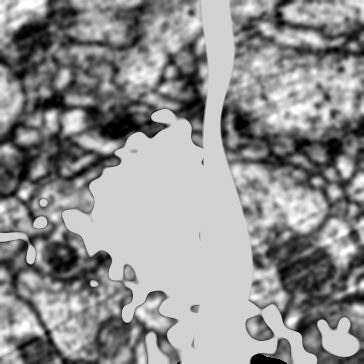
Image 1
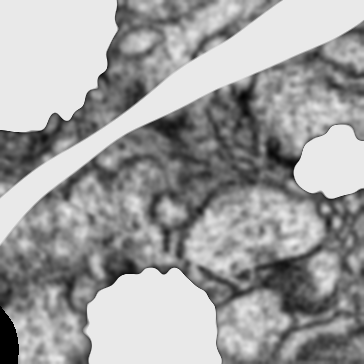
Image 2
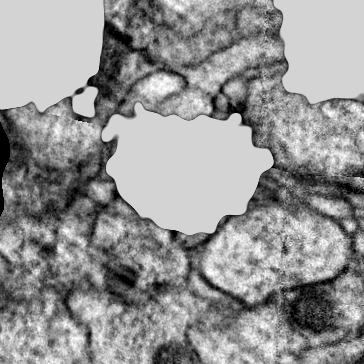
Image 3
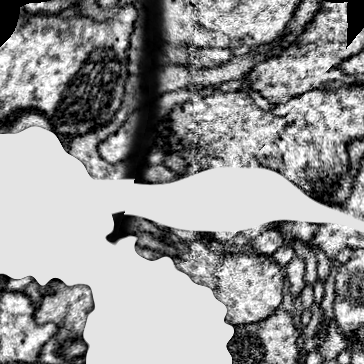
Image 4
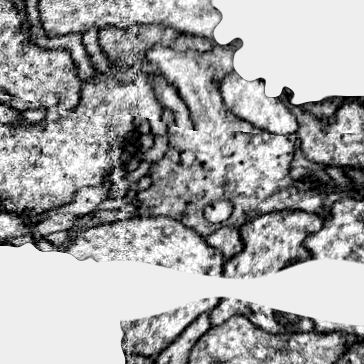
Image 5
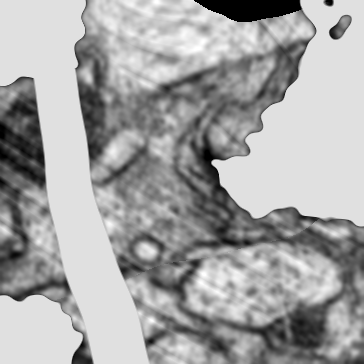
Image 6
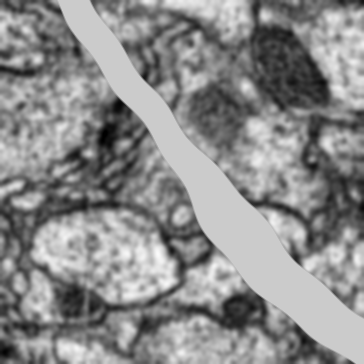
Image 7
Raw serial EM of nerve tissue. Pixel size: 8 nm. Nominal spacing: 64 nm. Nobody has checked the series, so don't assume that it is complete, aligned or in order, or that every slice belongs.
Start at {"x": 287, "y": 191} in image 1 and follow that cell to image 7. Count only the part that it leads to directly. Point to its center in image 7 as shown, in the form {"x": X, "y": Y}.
{"x": 119, "y": 257}

